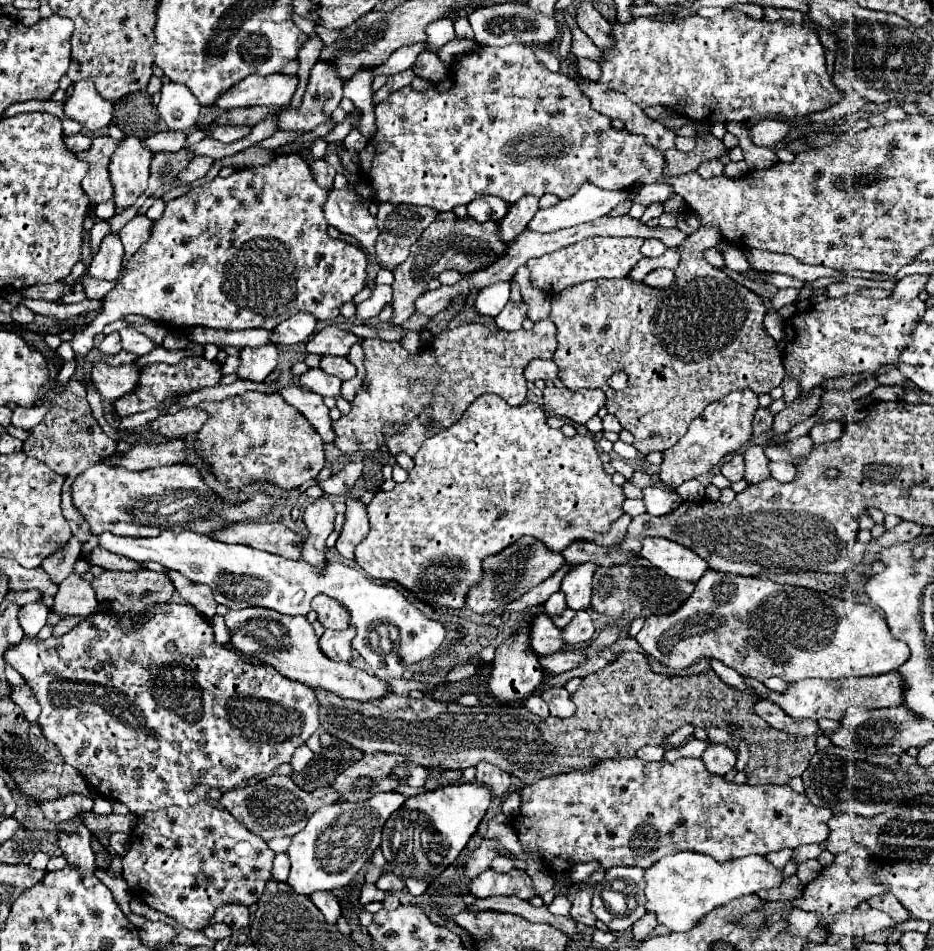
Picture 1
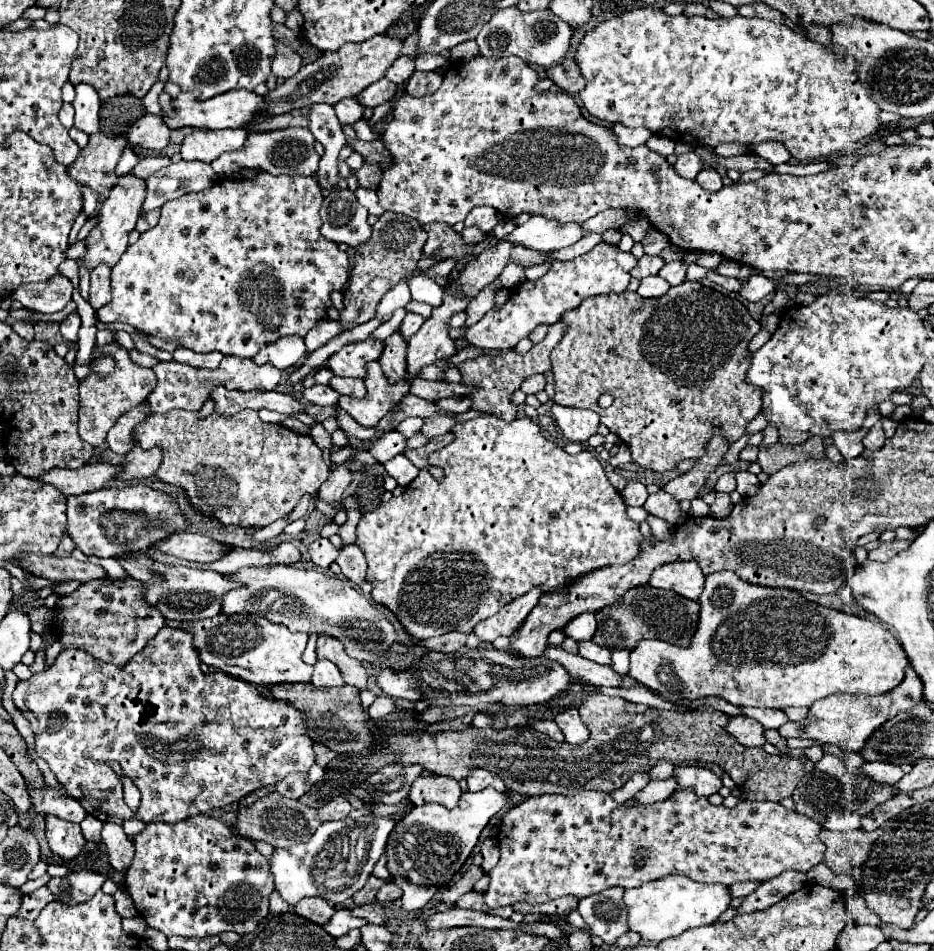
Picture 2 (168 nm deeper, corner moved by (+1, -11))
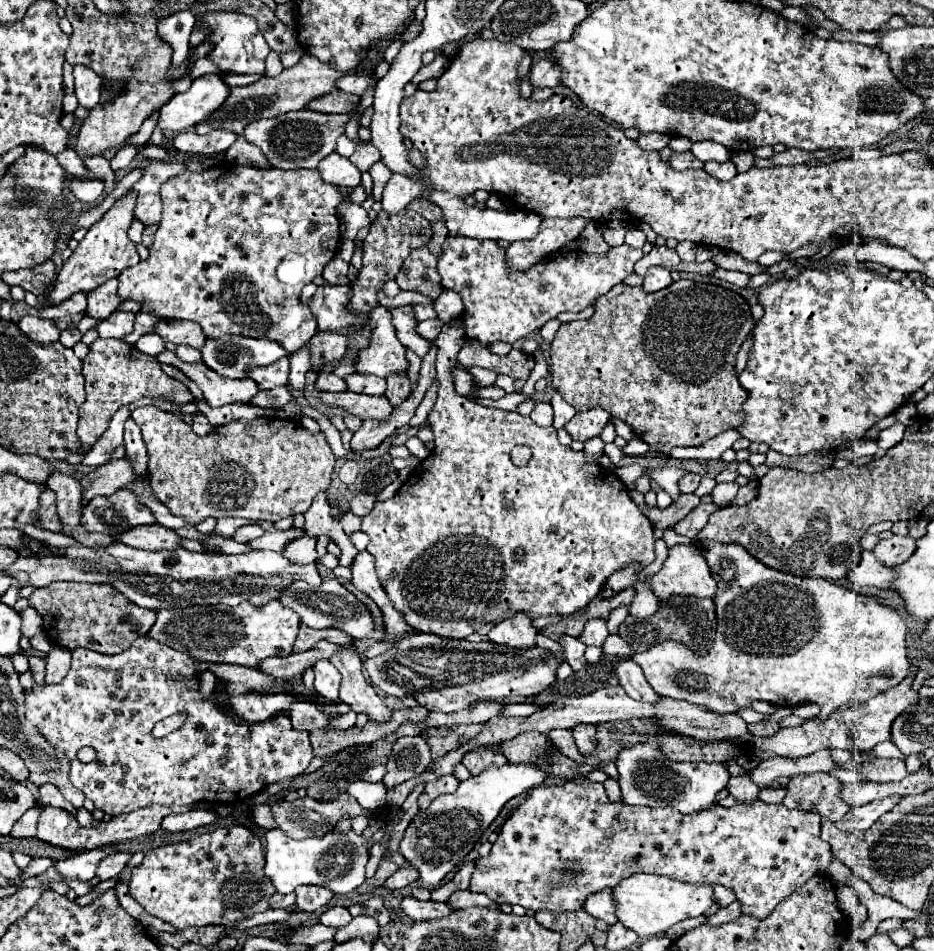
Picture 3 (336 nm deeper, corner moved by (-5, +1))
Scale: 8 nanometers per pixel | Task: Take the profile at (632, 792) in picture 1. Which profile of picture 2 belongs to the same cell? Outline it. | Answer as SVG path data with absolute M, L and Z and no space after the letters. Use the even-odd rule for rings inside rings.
M676 789L668 799L658 801L658 803L650 803L650 805L620 805L612 799L612 793L602 793L602 791L586 791L580 795L572 795L572 797L564 797L564 795L540 795L540 797L528 797L524 799L520 805L516 805L514 809L510 809L504 819L502 819L502 827L500 827L500 835L498 835L498 845L500 845L500 861L498 865L488 873L490 875L490 887L486 891L486 905L488 907L504 907L504 905L512 905L516 901L526 901L526 903L546 903L552 899L558 899L562 895L576 895L578 899L588 897L592 893L604 891L608 887L620 885L620 887L638 887L646 881L654 881L660 877L666 877L670 873L680 873L680 875L688 875L690 879L702 881L702 883L724 883L724 885L734 885L738 881L746 881L746 879L756 879L756 881L766 881L770 877L780 875L786 869L800 869L800 871L810 871L814 865L818 865L824 859L824 851L826 845L818 839L818 833L822 831L822 827L818 827L818 823L814 823L812 819L808 819L806 815L798 813L798 811L788 811L786 807L782 807L780 803L770 803L770 801L738 801L736 807L728 809L724 805L712 805L708 799L698 799L698 795L694 795L694 791L682 791Z

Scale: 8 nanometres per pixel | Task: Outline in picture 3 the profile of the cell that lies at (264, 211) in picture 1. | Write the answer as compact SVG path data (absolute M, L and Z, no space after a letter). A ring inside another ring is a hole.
M220 165L214 169L208 169L204 173L180 173L172 179L168 179L162 187L162 223L154 235L154 245L150 247L150 257L130 269L124 269L118 277L120 287L118 295L122 299L134 299L142 305L142 311L154 313L160 319L188 319L202 327L204 335L208 337L220 337L226 333L232 335L246 335L246 337L264 337L280 343L288 355L294 355L298 349L302 349L308 339L316 333L316 319L310 313L308 305L300 301L300 291L306 283L310 283L314 277L322 275L322 269L328 261L334 259L340 243L340 221L336 219L336 207L340 205L342 193L336 185L324 183L318 169L296 169L296 171L284 171L284 169L258 169L258 167L246 167L246 165Z

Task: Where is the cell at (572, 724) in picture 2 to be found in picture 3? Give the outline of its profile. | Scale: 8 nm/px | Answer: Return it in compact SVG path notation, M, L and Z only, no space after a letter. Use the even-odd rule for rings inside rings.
M576 725L574 729L574 741L578 745L578 751L582 755L590 755L596 749L596 727L594 725Z

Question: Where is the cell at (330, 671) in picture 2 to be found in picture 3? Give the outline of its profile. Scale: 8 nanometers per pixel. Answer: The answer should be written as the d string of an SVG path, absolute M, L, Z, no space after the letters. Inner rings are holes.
M322 659L314 665L314 675L316 675L316 679L314 679L316 695L324 697L326 701L336 701L340 679L342 679L338 669L328 659Z

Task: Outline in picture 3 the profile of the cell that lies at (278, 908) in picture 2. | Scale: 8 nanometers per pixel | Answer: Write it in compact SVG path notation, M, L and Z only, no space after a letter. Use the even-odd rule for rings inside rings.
M274 893L270 897L270 907L290 907L290 905L294 905L294 901L296 901L296 895L294 893L290 893L290 895Z

